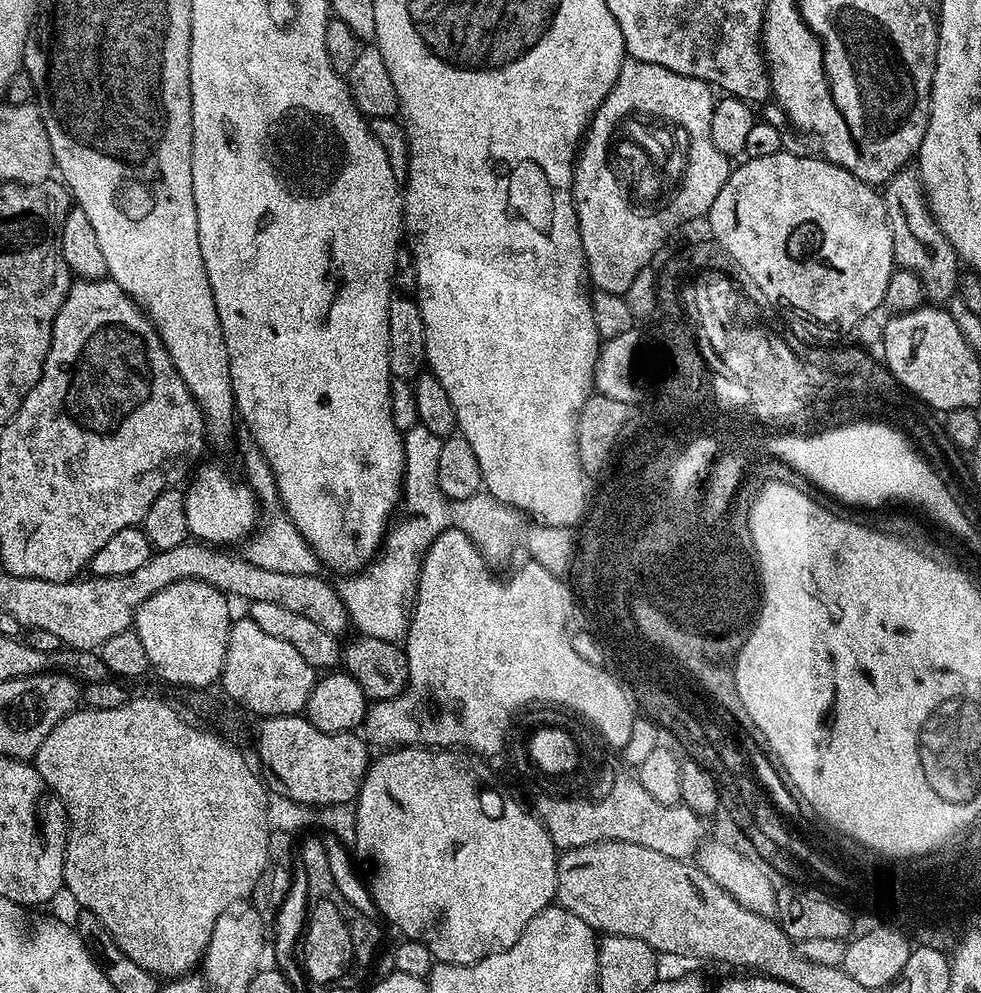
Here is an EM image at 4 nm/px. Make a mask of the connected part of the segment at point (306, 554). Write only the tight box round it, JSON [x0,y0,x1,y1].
[240,434,314,574]

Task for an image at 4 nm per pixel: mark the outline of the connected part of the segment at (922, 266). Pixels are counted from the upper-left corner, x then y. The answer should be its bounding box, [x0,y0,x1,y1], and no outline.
[883,170,961,306]

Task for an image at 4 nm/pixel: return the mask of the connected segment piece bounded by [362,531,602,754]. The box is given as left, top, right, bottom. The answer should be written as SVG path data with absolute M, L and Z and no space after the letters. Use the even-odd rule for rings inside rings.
M458 531L444 532L428 548L421 562L416 600L410 608L408 620L406 635L408 687L392 700L375 701L365 712L362 732L369 745L377 744L380 750L395 750L401 746L423 746L433 750L467 750L469 753L496 754L498 746L502 743L498 737L498 730L504 728L504 715L512 712L516 704L525 702L527 696L545 696L560 698L565 702L580 702L584 700L584 696L588 696L588 690L594 686L594 676L602 674L598 670L593 670L588 663L582 662L582 658L578 658L578 654L574 654L572 648L568 648L568 644L564 644L564 612L568 612L568 592L564 592L564 588L560 588L560 584L556 584L552 576L540 572L540 568L532 568L532 572L524 572L524 576L520 576L516 584L508 584L508 588L500 588L500 584L492 584L492 580L484 576L484 568L480 568L480 563L484 560L483 556L472 552L470 540L465 539L463 533Z

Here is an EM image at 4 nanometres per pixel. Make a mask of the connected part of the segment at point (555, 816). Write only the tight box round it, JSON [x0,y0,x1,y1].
[538,778,701,861]

